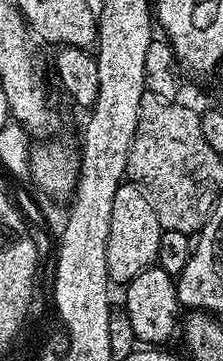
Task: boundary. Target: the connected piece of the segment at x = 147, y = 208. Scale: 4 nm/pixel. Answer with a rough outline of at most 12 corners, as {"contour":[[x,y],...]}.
{"contour":[[135,182],[110,209],[106,269],[126,285],[153,266],[158,213]]}

